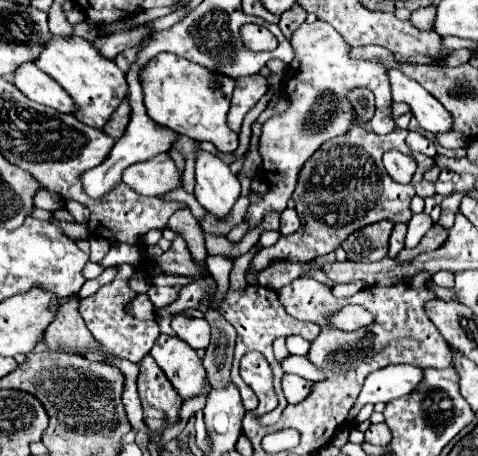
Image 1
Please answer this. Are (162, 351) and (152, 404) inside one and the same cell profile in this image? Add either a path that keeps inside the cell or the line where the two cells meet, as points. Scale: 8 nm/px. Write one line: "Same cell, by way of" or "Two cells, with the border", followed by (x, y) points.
Two cells, with the border (149, 354), (155, 359), (161, 370), (165, 372), (165, 376), (171, 382), (172, 387), (175, 388), (176, 395), (182, 403)

